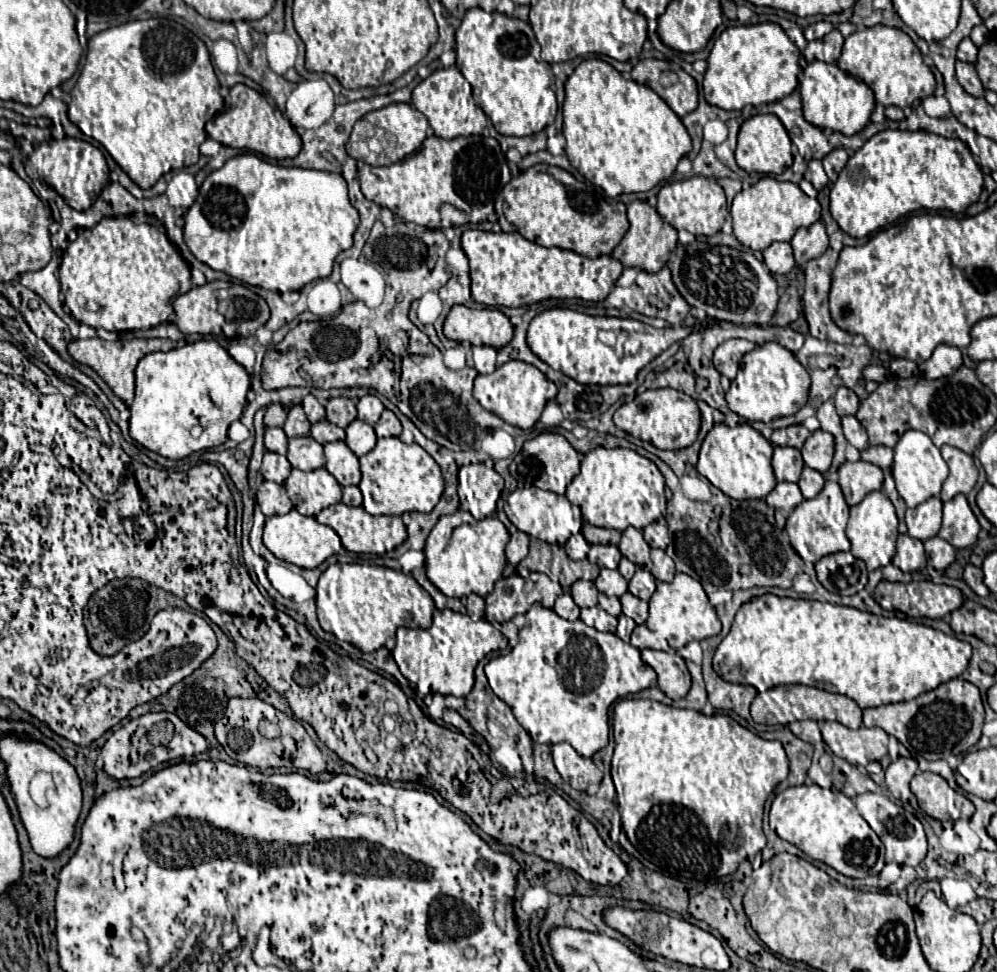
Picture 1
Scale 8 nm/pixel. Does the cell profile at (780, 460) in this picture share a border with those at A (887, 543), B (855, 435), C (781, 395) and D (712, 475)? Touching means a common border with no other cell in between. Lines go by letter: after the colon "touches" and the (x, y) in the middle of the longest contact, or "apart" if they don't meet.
A: apart
B: apart
C: apart
D: touches (772, 466)

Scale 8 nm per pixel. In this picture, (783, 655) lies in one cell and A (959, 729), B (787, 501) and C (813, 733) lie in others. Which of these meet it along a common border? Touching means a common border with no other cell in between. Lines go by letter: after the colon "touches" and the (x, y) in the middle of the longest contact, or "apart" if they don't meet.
A: touches (913, 697)
B: apart
C: apart

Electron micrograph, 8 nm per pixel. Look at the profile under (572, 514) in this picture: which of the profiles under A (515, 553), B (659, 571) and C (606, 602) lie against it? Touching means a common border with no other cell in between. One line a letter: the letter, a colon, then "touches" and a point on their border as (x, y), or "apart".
A: touches (525, 533)
B: apart
C: apart

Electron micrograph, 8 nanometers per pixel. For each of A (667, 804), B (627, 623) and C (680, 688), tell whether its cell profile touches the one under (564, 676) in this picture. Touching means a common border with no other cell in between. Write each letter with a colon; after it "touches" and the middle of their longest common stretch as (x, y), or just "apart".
A: touches (622, 698)
B: touches (621, 638)
C: touches (649, 665)

